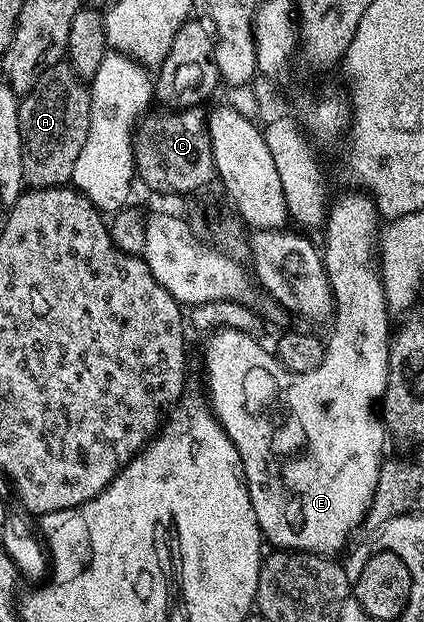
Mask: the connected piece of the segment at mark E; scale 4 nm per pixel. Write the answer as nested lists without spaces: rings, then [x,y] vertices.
[[[366,192],[351,193],[348,197],[339,197],[330,202],[325,232],[322,234],[324,245],[321,245],[321,256],[323,266],[327,272],[327,278],[331,281],[333,294],[333,324],[330,326],[331,338],[325,341],[321,367],[317,371],[305,371],[294,373],[279,363],[274,352],[267,349],[250,333],[241,330],[227,328],[216,328],[206,339],[207,341],[207,390],[212,413],[215,414],[221,427],[229,435],[229,439],[237,447],[243,464],[243,474],[249,487],[249,499],[253,503],[253,511],[257,515],[259,530],[263,532],[272,546],[280,549],[289,549],[296,553],[321,553],[324,555],[339,555],[343,548],[348,548],[347,540],[351,537],[354,529],[362,526],[363,520],[367,518],[367,512],[373,501],[373,495],[377,491],[377,479],[385,460],[383,454],[383,437],[385,438],[385,426],[377,416],[377,403],[382,402],[383,392],[387,386],[389,375],[389,351],[391,350],[391,335],[393,332],[393,314],[387,307],[385,291],[383,290],[383,279],[379,276],[379,262],[377,260],[377,246],[381,232],[381,218]]]

